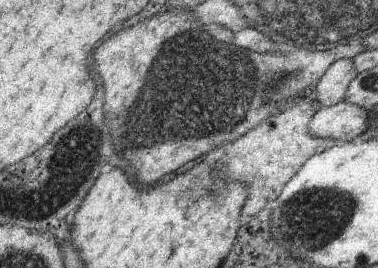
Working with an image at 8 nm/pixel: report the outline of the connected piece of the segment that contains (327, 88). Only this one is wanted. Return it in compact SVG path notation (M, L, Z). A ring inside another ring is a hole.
M342 58L328 66L316 85L316 98L322 107L330 107L345 100L349 85L357 75L352 59Z

